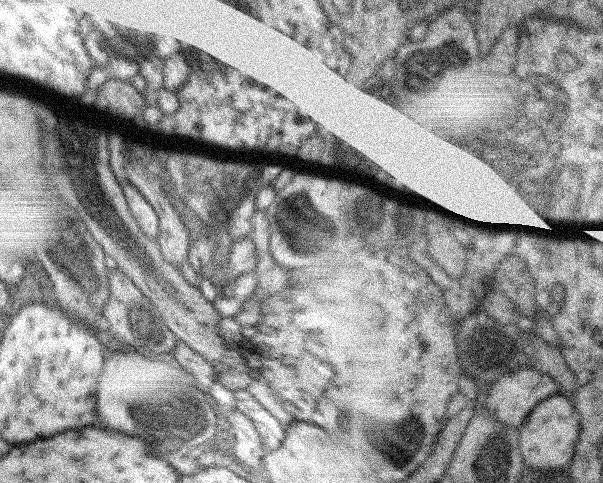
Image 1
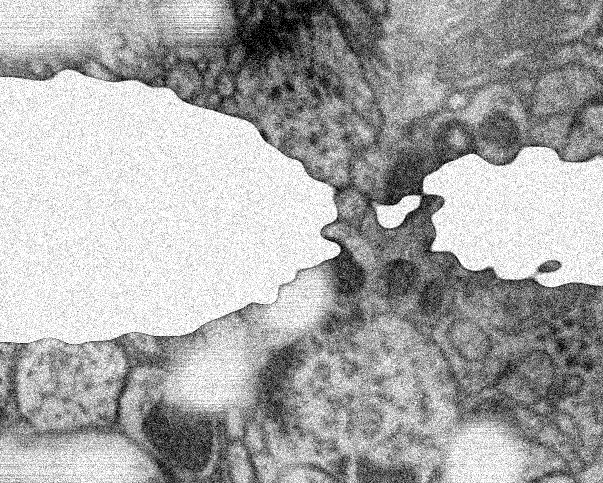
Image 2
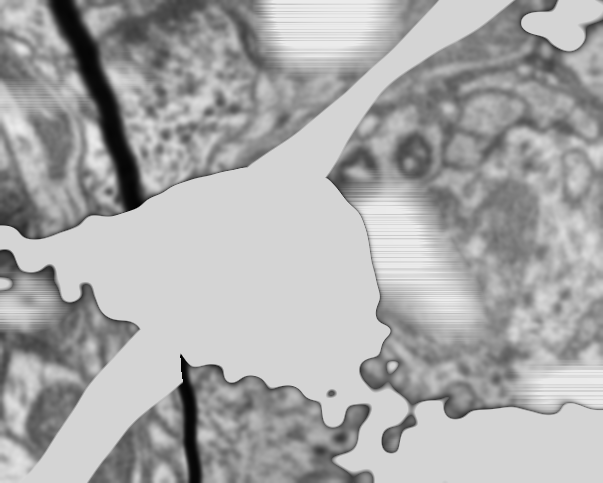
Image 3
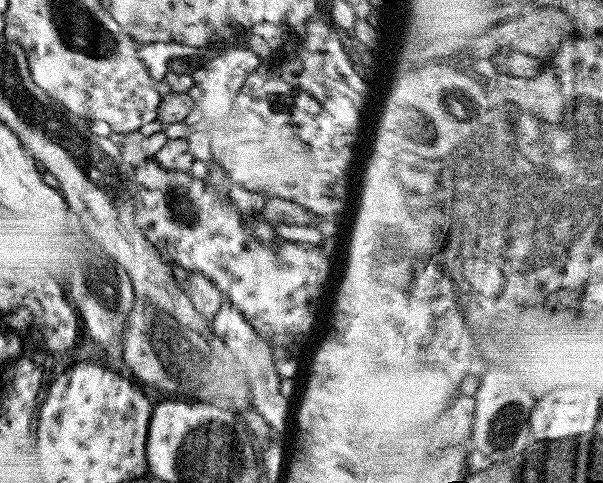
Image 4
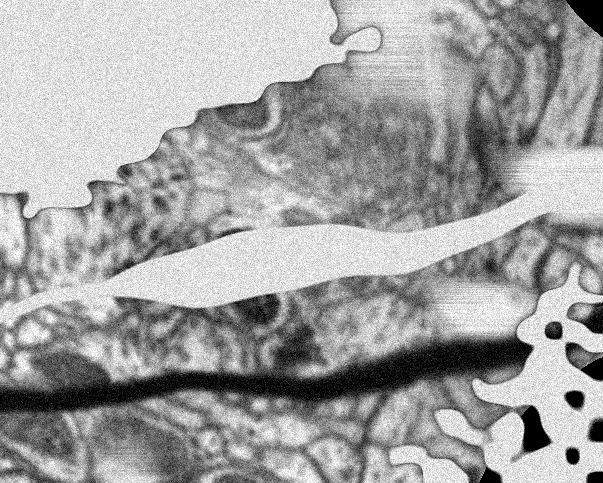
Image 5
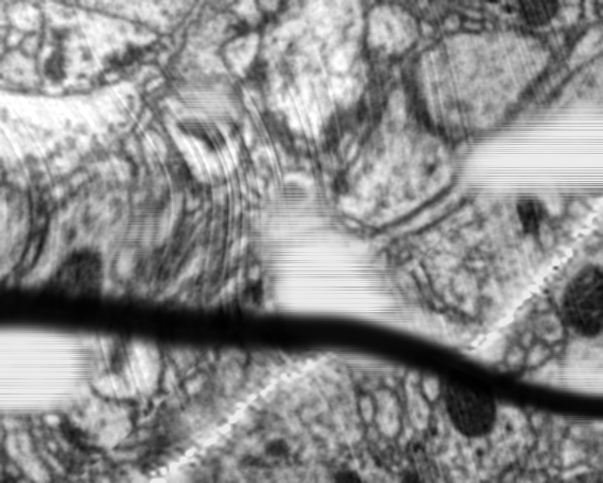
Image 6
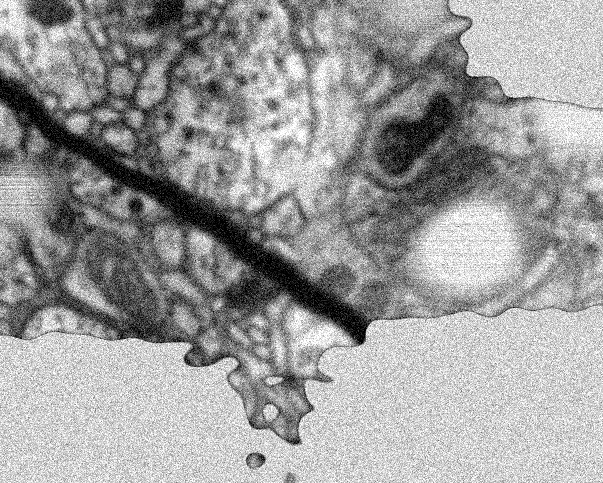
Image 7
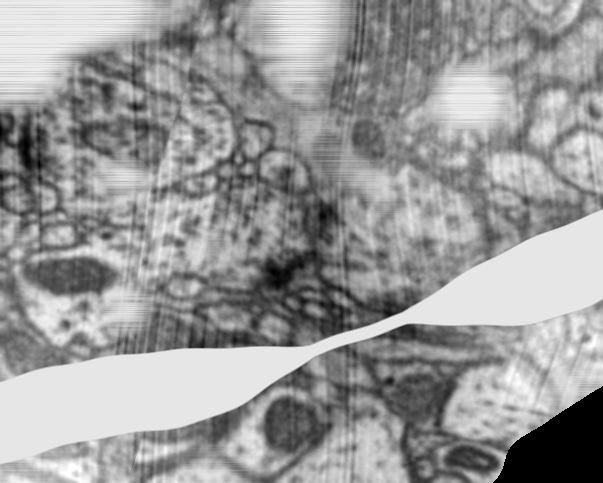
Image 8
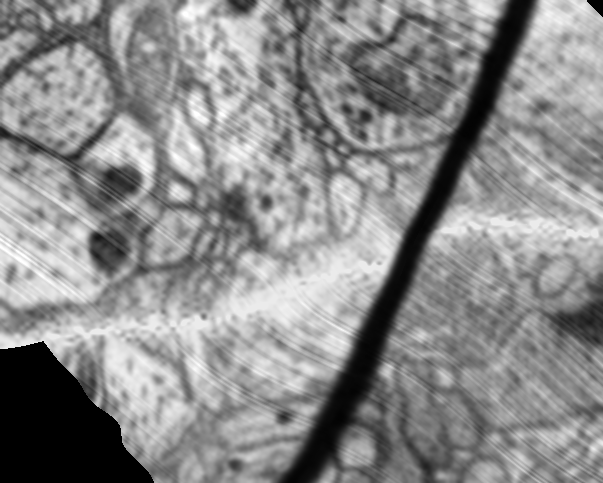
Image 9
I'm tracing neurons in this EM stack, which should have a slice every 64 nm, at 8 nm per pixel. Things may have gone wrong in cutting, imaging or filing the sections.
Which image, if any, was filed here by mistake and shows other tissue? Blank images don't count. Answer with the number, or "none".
6

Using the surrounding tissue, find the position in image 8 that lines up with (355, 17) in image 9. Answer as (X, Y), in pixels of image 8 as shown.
(84, 176)

